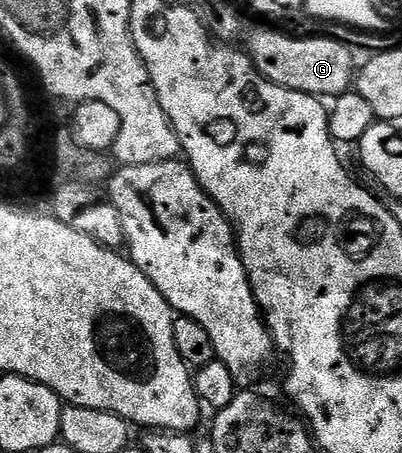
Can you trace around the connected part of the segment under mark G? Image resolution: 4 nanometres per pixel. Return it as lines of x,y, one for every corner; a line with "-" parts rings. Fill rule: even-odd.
256,30
248,38
246,53
259,74
303,94
335,96
344,93
354,82
352,54
332,38
291,38
276,30

